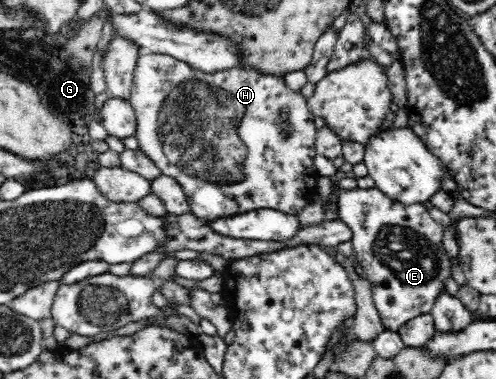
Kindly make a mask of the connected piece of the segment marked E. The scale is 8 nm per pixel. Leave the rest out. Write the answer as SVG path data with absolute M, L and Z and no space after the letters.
M334 188L337 195L339 217L353 232L353 254L361 264L371 289L373 304L377 308L383 328L397 332L407 321L429 314L437 295L445 288L445 282L452 277L449 255L443 247L443 227L437 223L425 208L424 203L401 204L385 195L379 188L346 190Z

